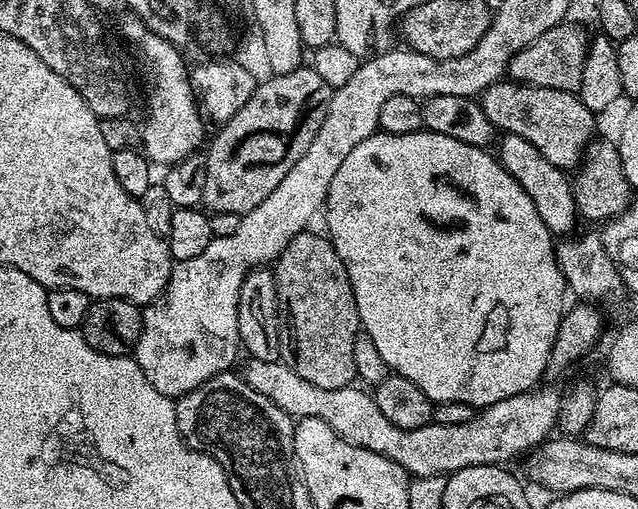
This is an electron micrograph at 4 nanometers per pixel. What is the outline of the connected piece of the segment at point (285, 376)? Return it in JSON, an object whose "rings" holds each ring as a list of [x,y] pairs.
{"rings":[[[252,358],[246,361],[245,365],[240,365],[239,374],[247,386],[251,386],[251,390],[259,390],[259,394],[275,402],[279,410],[294,418],[306,416],[327,422],[327,426],[331,426],[339,438],[375,454],[383,454],[383,458],[391,458],[391,462],[395,462],[413,478],[444,477],[467,466],[501,466],[509,462],[505,460],[512,456],[524,457],[534,448],[541,447],[552,433],[549,431],[557,428],[561,409],[562,393],[553,388],[538,386],[523,394],[503,398],[503,402],[495,402],[490,408],[478,411],[469,422],[463,422],[462,425],[431,423],[419,426],[419,430],[403,430],[399,426],[391,426],[391,422],[383,418],[379,406],[375,406],[372,395],[364,387],[323,390],[323,386],[311,386],[311,382],[299,378],[299,374],[295,374],[288,363]]]}

